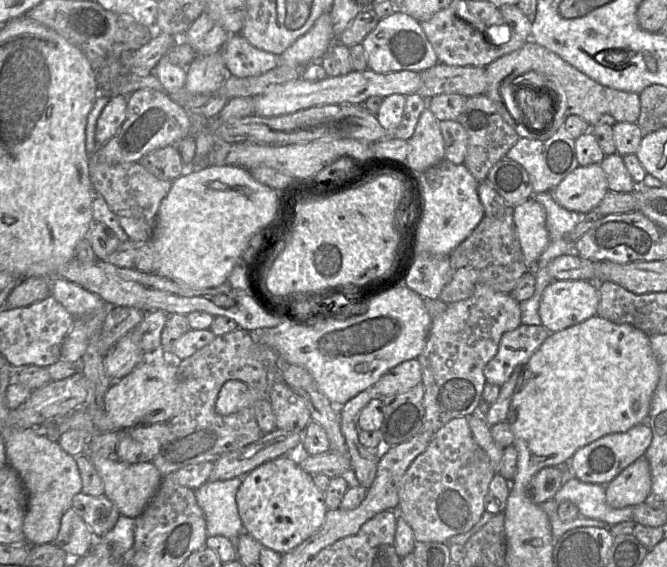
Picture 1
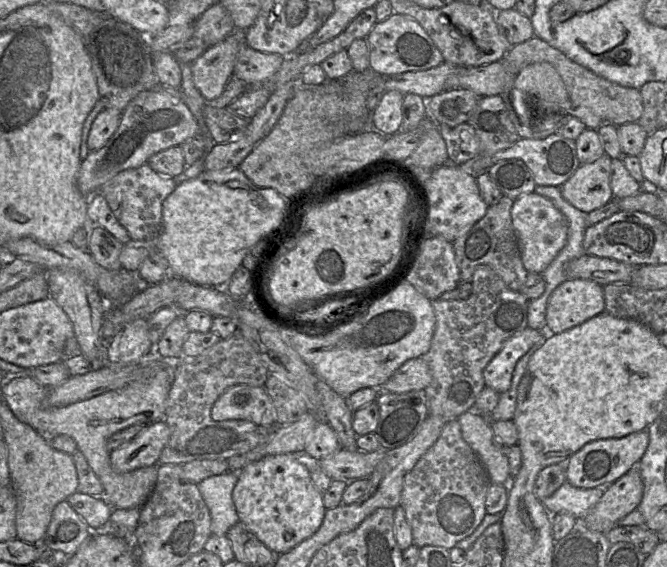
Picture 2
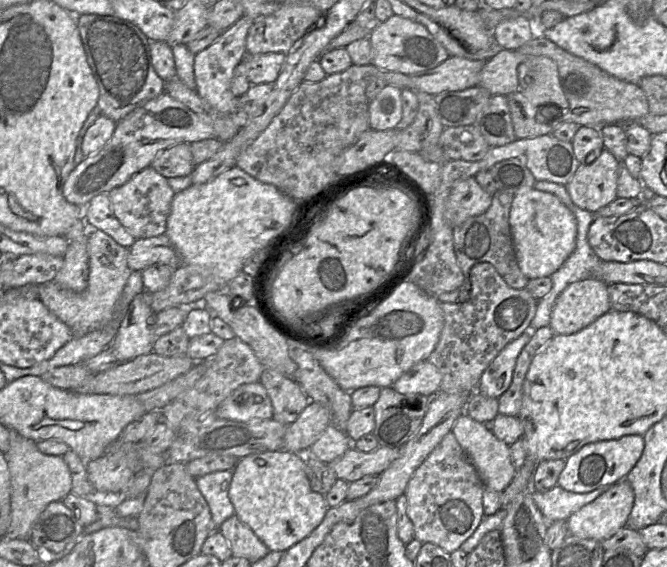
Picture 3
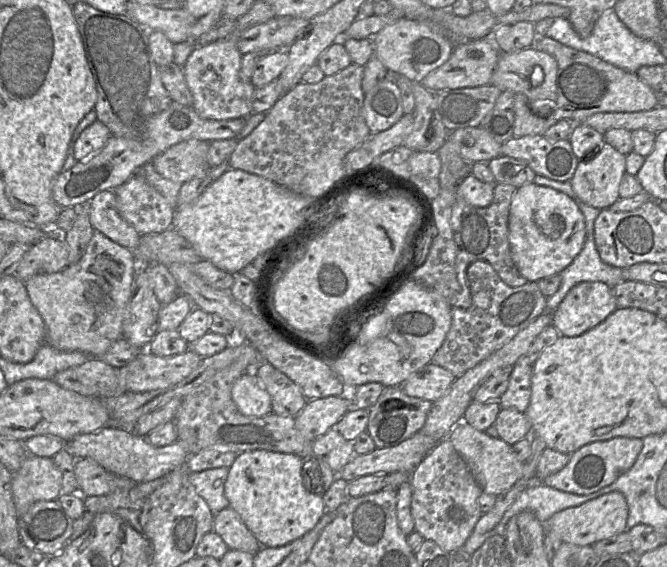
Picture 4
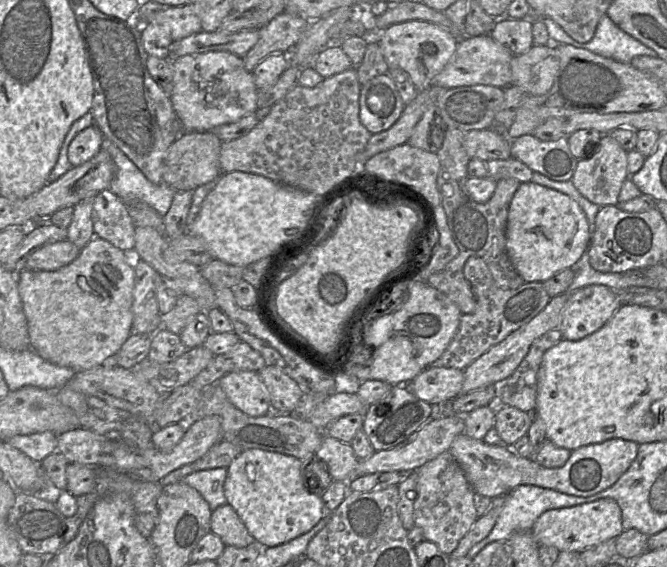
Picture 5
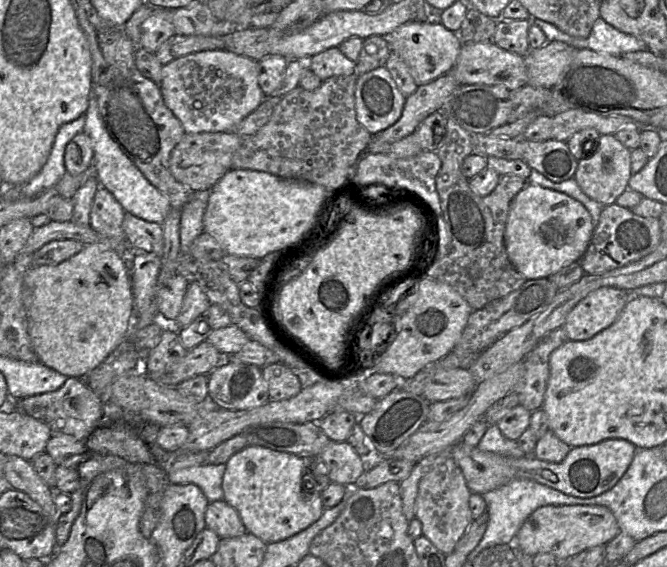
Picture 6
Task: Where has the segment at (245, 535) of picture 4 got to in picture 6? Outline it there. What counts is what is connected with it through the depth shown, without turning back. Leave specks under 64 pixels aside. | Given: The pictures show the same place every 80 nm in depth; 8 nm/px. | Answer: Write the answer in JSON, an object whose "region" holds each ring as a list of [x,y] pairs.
{"region":[[[224,500],[210,502],[205,512],[206,528],[220,538],[241,536],[247,532],[238,512]]]}

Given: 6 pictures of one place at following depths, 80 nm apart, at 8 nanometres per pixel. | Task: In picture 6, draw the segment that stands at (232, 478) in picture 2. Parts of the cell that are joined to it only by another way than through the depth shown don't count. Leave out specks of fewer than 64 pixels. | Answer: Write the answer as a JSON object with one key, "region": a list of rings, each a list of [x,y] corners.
{"region":[[[202,464],[179,469],[167,474],[170,484],[195,484],[198,486],[209,502],[224,499],[222,481],[226,464]]]}

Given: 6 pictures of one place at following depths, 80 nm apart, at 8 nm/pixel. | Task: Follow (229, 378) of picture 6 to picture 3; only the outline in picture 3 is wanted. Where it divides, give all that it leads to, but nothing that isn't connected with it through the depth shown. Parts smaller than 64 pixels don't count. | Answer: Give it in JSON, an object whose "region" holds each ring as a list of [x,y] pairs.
{"region":[[[260,382],[238,386],[216,409],[219,418],[241,422],[273,418],[273,407]]]}

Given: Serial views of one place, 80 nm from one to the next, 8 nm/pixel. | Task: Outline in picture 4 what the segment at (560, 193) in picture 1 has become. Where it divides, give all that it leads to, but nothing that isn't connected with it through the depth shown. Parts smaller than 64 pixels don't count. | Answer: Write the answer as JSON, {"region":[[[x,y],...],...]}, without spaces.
{"region":[[[607,142],[591,161],[580,160],[570,183],[577,197],[600,210],[609,208],[619,197],[619,187],[626,172],[626,156]]]}

